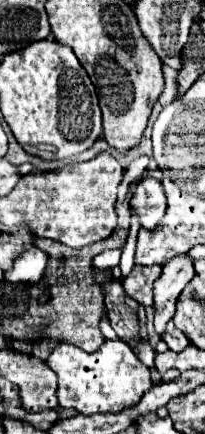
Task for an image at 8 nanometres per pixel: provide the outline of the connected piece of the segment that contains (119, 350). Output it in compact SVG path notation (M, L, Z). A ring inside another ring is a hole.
M106 340L102 348L94 354L72 346L58 344L50 356L52 370L58 376L58 402L62 408L74 408L80 414L98 414L98 412L122 412L140 402L146 390L152 388L148 368L134 356L128 344Z

